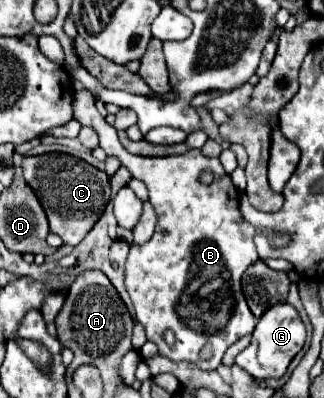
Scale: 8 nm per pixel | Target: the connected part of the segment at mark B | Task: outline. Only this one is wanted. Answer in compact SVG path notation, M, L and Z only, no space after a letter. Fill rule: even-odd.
M89 90L75 92L73 96L73 114L75 120L79 120L81 126L89 126L99 136L99 146L105 150L107 156L119 158L121 166L125 166L133 178L141 180L149 190L149 202L155 208L157 214L157 226L153 236L143 244L131 244L127 264L125 264L125 286L131 296L131 302L135 306L137 322L143 324L147 332L147 340L155 342L159 348L159 354L173 360L173 362L193 362L201 370L215 370L225 354L225 350L235 344L239 338L253 332L257 320L251 314L243 290L241 290L241 274L249 264L259 260L253 236L255 226L245 222L245 218L239 212L239 190L231 182L229 174L223 170L219 158L207 158L201 154L201 150L187 150L181 156L165 156L165 158L145 158L129 154L111 124L105 122L105 118L97 112L95 100ZM209 170L213 172L213 182L203 184L201 174ZM173 330L175 334L175 348L169 348L163 342L163 332ZM205 344L213 344L213 358L201 360L199 350Z

